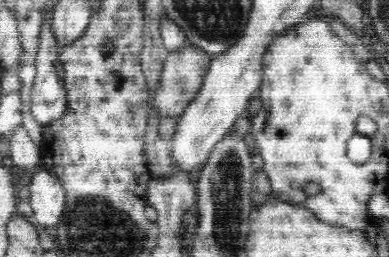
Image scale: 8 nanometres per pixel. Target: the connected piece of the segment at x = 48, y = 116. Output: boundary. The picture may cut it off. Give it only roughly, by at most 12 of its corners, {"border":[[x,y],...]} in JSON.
{"border":[[43,27],[30,87],[30,116],[49,124],[68,113],[60,53]]}

